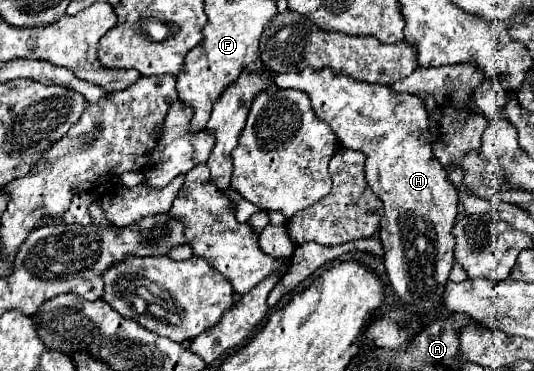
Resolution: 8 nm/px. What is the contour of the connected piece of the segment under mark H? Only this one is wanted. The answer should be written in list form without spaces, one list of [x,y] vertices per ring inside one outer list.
[[[306,67],[296,73],[276,75],[274,79],[280,89],[306,91],[316,117],[332,127],[338,141],[344,143],[344,147],[362,151],[366,155],[366,181],[384,203],[380,241],[384,247],[384,265],[390,285],[404,305],[410,305],[422,317],[434,319],[440,313],[446,281],[454,265],[454,239],[450,231],[458,213],[458,199],[456,189],[452,187],[452,183],[448,183],[444,175],[442,163],[432,157],[432,139],[428,131],[428,111],[424,99],[412,93],[394,93],[388,85],[368,85],[348,75],[336,75],[328,69]]]

